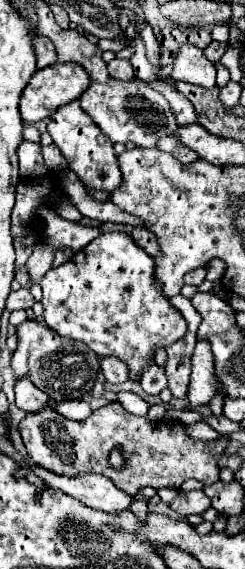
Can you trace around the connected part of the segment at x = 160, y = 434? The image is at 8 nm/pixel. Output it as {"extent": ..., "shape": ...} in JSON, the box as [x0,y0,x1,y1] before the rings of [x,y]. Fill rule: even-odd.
{"extent":[20,402,228,494],"shape":[[[112,402],[94,410],[84,422],[74,422],[60,416],[50,404],[42,410],[28,414],[20,422],[22,442],[30,458],[56,474],[86,474],[88,470],[108,476],[126,494],[136,494],[144,486],[152,488],[180,488],[186,478],[196,478],[204,484],[218,482],[216,460],[226,448],[228,438],[204,444],[194,442],[184,434],[184,428],[172,422],[150,422],[148,418],[128,414],[120,402]],[[64,430],[64,434],[62,434]],[[114,448],[122,448],[126,468],[110,468],[108,456]],[[214,448],[214,450],[212,450]]]}

